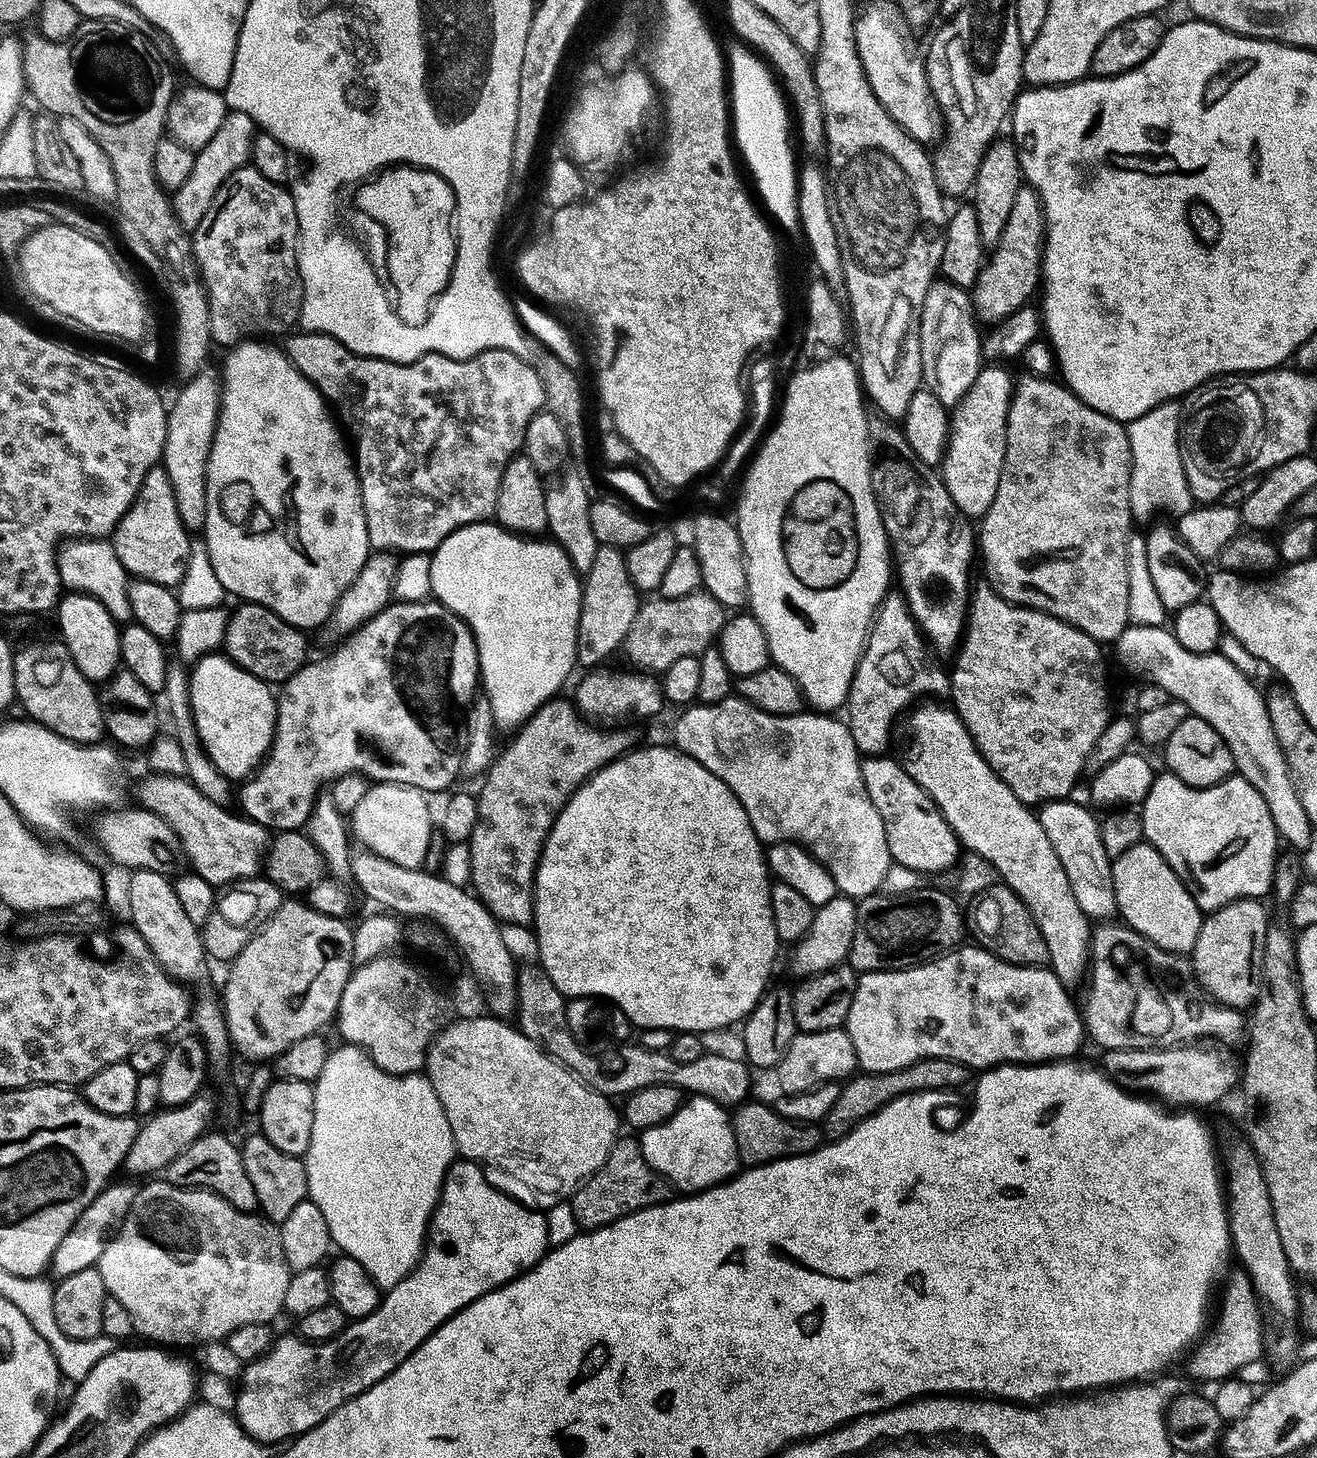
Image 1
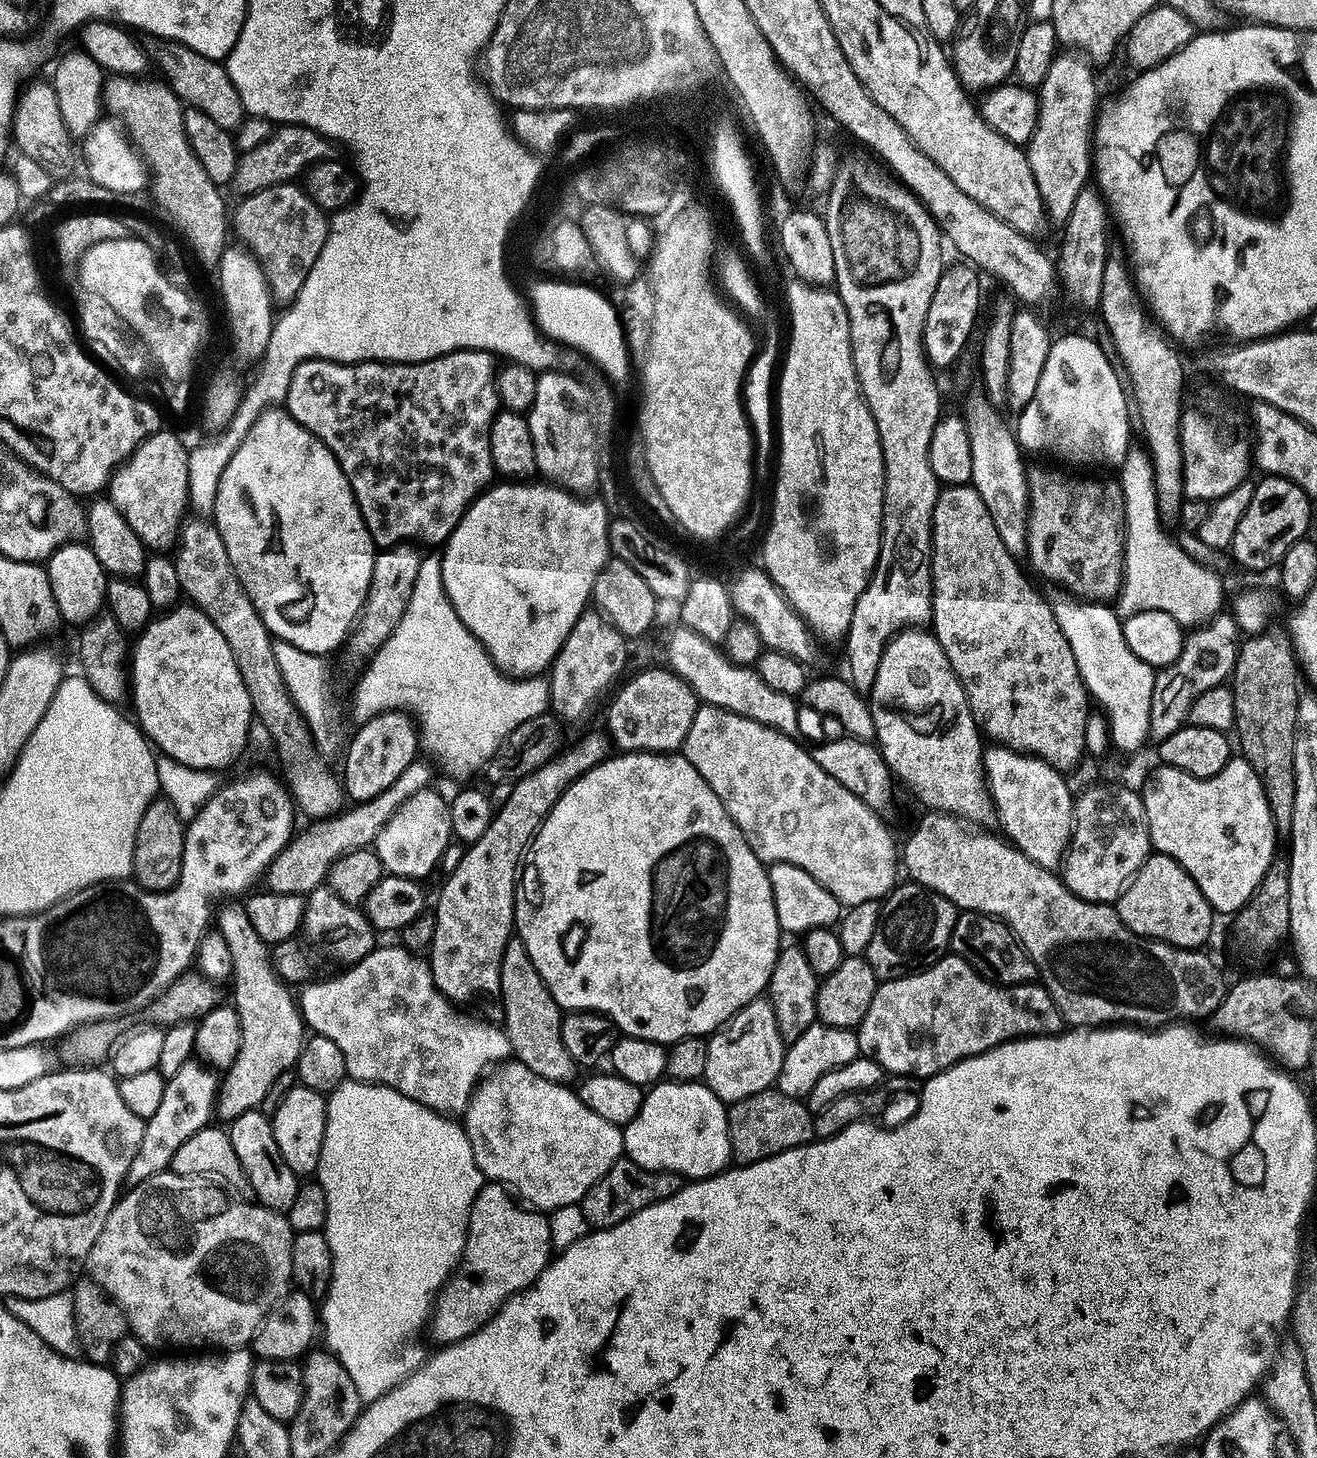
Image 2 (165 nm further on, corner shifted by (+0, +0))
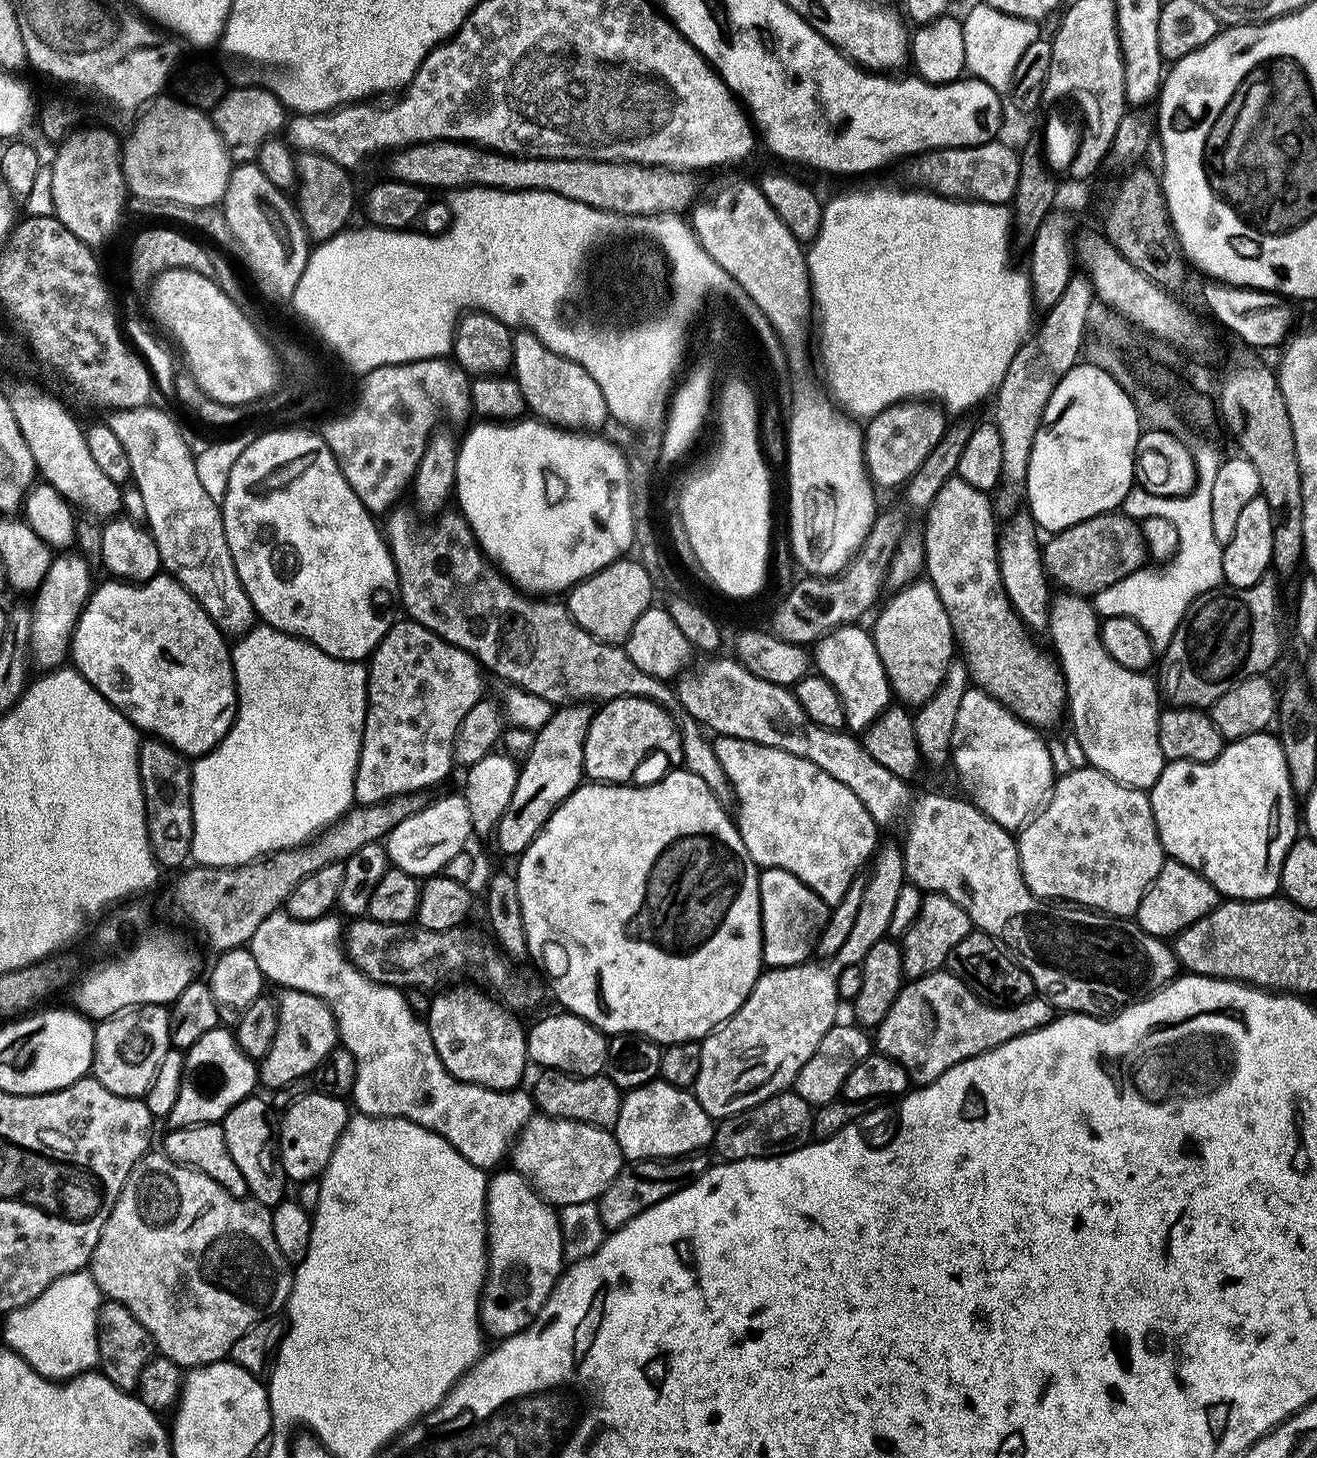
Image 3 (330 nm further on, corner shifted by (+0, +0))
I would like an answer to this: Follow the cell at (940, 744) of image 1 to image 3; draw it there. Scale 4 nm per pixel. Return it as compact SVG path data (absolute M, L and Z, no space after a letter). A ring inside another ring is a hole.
M921 578L899 589L895 595L876 620L874 639L895 699L904 702L908 696L908 680L912 680L920 696L936 692L941 681L947 678L958 648L954 643L950 614L946 606L942 606L942 598L938 598L938 590L930 579Z

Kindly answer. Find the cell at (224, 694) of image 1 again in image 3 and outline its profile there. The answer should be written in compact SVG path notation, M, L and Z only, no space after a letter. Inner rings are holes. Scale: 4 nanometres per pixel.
M167 574L155 576L143 586L111 582L93 591L72 635L70 664L90 682L141 733L164 741L189 758L214 751L236 724L240 694L232 672L226 637L195 598Z

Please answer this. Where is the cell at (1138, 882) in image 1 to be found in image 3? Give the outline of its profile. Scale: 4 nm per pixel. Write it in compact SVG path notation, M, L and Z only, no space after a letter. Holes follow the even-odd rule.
M1168 862L1165 863L1162 874L1158 874L1158 878L1150 886L1146 898L1142 898L1142 906L1135 919L1146 934L1175 938L1190 926L1194 926L1194 922L1209 916L1221 903L1219 890L1205 876L1187 868L1185 864Z

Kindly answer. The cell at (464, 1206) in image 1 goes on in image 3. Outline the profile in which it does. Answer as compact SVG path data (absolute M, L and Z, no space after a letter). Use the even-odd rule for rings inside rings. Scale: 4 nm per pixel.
M497 1171L488 1186L488 1283L484 1286L484 1295L480 1302L483 1331L489 1337L497 1336L495 1339L500 1342L522 1334L531 1324L539 1321L541 1310L552 1297L552 1291L566 1268L562 1226L557 1209L520 1172L504 1171Z

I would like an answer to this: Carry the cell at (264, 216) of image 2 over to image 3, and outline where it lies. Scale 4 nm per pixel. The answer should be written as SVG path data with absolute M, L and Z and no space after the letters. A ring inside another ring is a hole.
M301 155L296 162L296 174L299 180L300 200L298 211L313 241L333 240L349 227L352 215L358 212L356 184L352 181L353 173L347 168L338 166L325 156Z

